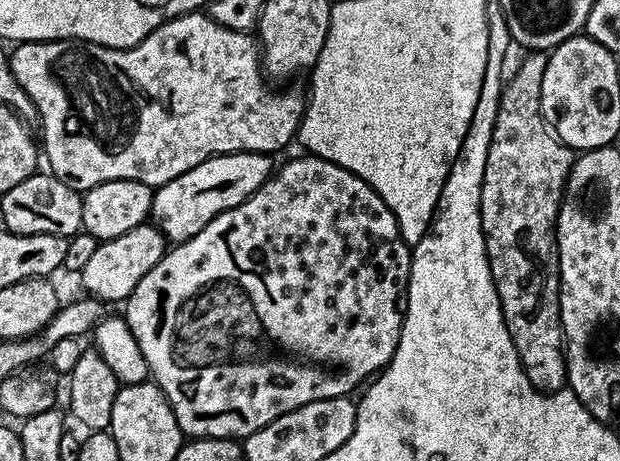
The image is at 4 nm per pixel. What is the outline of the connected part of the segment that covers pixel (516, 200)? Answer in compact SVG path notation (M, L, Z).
M528 51L527 56L519 64L515 73L506 77L503 85L503 93L499 99L497 110L497 122L493 126L493 138L489 142L489 154L485 166L485 178L481 190L481 202L479 213L483 223L483 237L487 247L487 261L491 267L491 277L495 283L495 289L501 302L501 310L505 318L505 326L509 330L509 338L513 338L513 346L519 355L521 366L525 370L525 378L538 392L560 392L567 383L567 357L563 346L563 327L561 326L561 306L559 305L559 247L555 244L555 220L559 217L559 203L563 200L563 187L575 164L576 149L570 148L565 142L559 140L559 135L551 128L551 124L544 118L541 110L541 78L545 78L545 66L547 65L547 52Z

